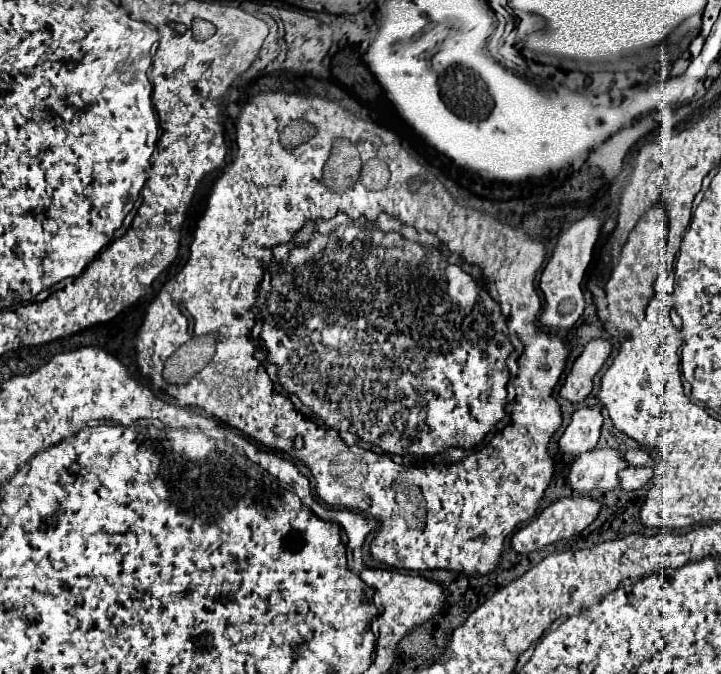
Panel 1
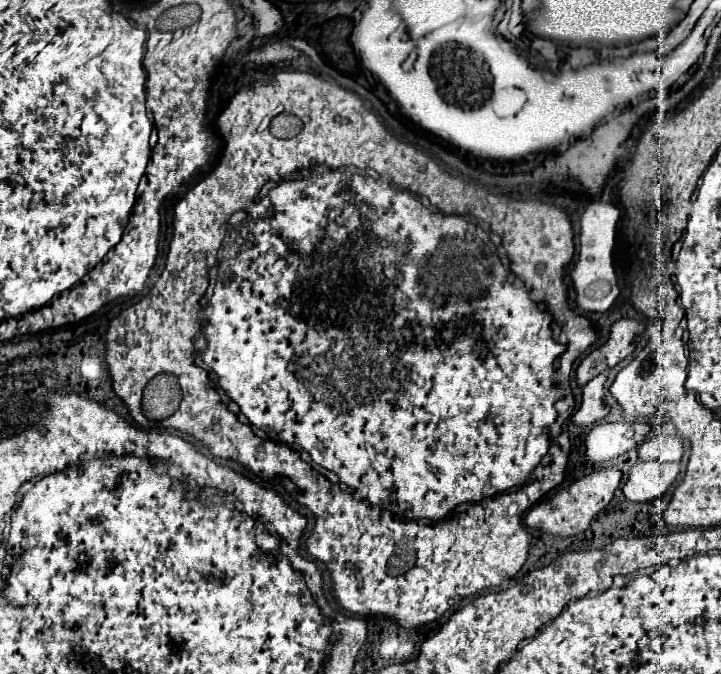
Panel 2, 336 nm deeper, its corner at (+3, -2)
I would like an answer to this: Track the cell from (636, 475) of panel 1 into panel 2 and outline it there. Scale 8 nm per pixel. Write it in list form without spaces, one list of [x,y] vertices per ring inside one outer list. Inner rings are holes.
[[[638,461],[628,475],[622,491],[630,501],[652,501],[666,493],[672,481],[678,477],[678,463],[658,463],[658,461]]]

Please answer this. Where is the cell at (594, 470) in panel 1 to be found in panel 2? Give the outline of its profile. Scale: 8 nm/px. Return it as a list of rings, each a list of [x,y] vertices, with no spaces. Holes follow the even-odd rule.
[[[602,423],[586,437],[586,457],[592,463],[608,463],[618,455],[638,447],[650,425],[646,423]]]

